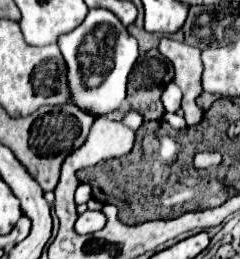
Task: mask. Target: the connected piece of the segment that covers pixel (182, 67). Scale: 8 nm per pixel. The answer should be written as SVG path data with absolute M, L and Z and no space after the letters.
M163 38L159 42L159 52L175 68L175 84L183 90L183 112L189 126L197 126L203 120L203 110L197 106L197 98L203 94L201 88L201 50L185 42Z

